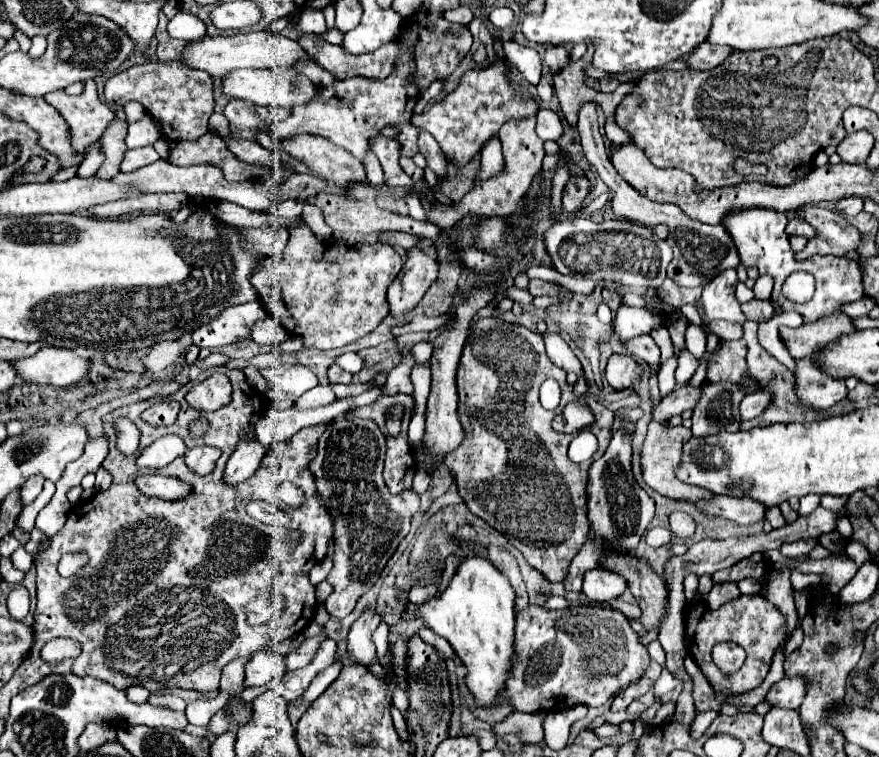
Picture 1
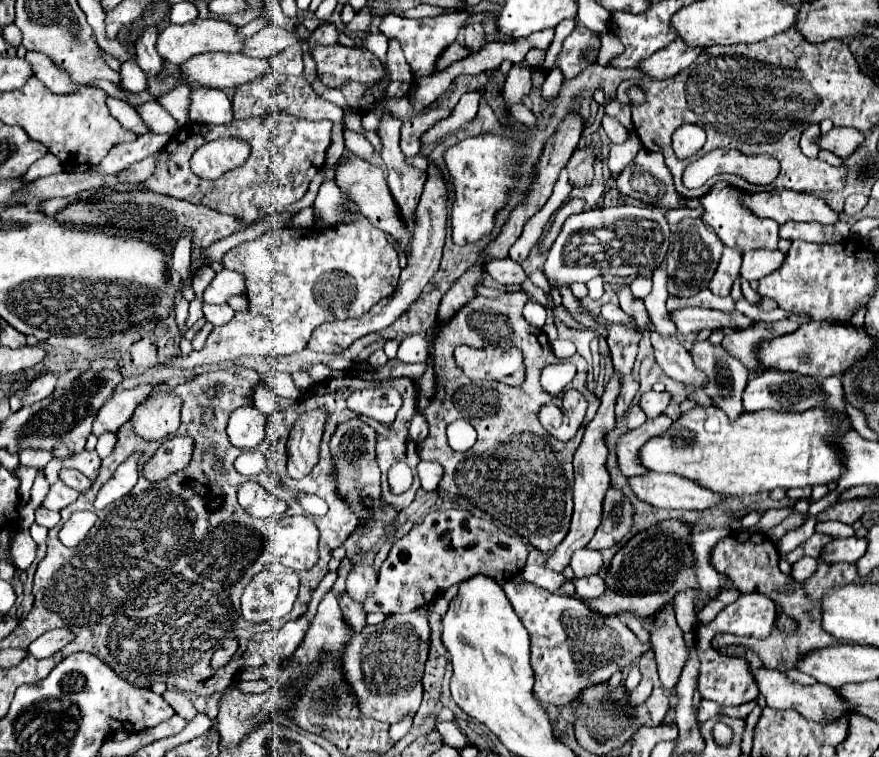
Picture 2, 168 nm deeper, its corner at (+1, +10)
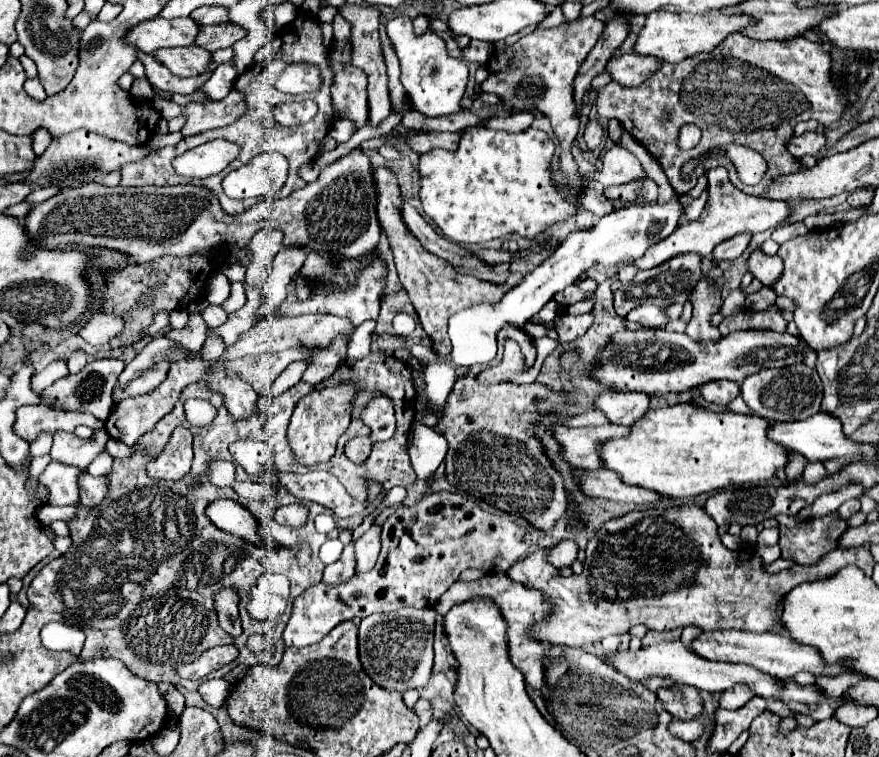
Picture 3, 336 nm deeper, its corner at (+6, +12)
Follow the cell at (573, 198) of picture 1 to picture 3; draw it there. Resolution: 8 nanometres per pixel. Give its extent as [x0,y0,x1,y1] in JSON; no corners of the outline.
[585,120,605,150]

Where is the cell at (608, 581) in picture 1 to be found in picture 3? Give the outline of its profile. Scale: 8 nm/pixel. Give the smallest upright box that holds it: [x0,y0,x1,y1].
[547,540,577,568]

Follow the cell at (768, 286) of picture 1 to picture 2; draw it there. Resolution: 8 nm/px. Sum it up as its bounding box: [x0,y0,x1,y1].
[744,190,840,224]

